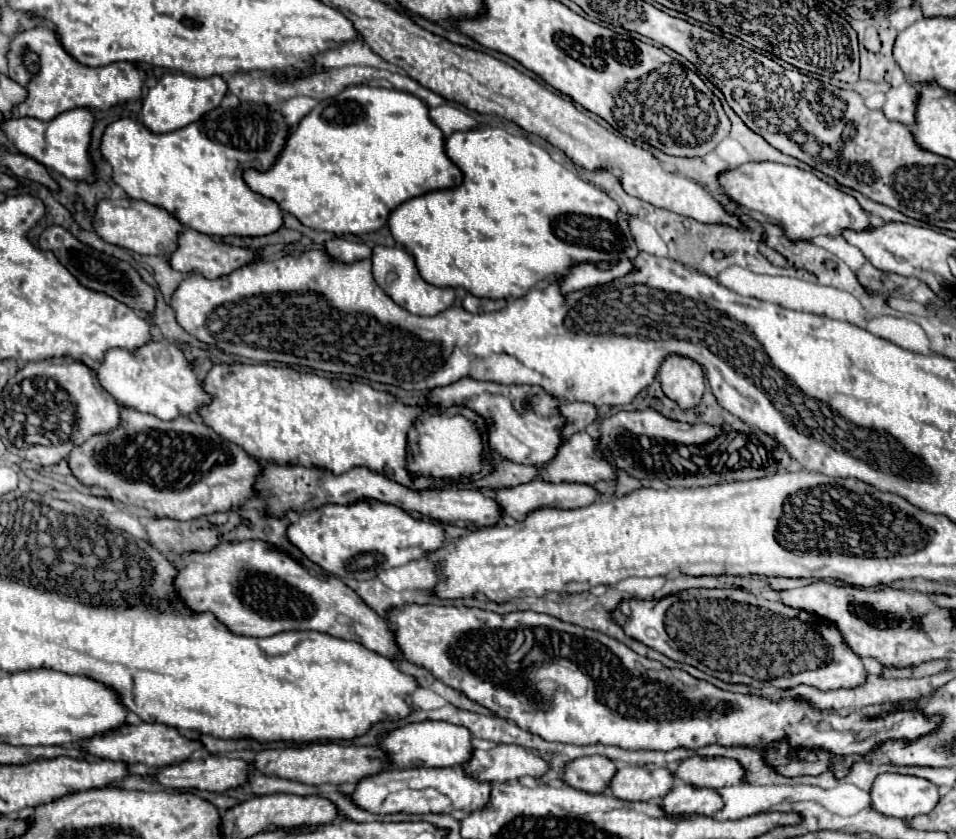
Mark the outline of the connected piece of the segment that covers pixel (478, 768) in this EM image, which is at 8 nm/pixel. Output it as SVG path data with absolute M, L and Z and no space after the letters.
M497 745L489 751L473 749L461 769L481 783L505 783L523 775L541 777L547 771L547 763L525 747Z

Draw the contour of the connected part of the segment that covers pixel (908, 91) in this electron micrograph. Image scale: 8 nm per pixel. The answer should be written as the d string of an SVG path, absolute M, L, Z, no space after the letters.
M911 83L891 87L887 91L883 113L887 119L913 125L915 123L915 87Z

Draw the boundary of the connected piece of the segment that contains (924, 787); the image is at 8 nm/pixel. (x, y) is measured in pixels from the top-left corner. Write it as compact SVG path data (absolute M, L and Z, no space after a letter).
M885 773L871 787L871 807L887 817L913 819L919 813L929 813L937 801L937 787L919 777Z

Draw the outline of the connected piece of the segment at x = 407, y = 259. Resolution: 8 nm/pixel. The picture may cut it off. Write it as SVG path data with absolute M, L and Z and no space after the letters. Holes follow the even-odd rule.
M375 245L373 247L373 255L371 255L371 261L373 261L373 275L375 275L375 281L379 281L379 287L397 303L397 305L403 305L403 309L415 313L415 315L435 315L435 313L441 313L443 309L451 307L453 301L455 301L455 291L451 287L435 287L435 285L429 285L427 281L421 279L417 267L415 267L415 259L409 251L401 249L401 247L383 247L383 245ZM395 271L395 279L391 283L387 283L387 275Z

